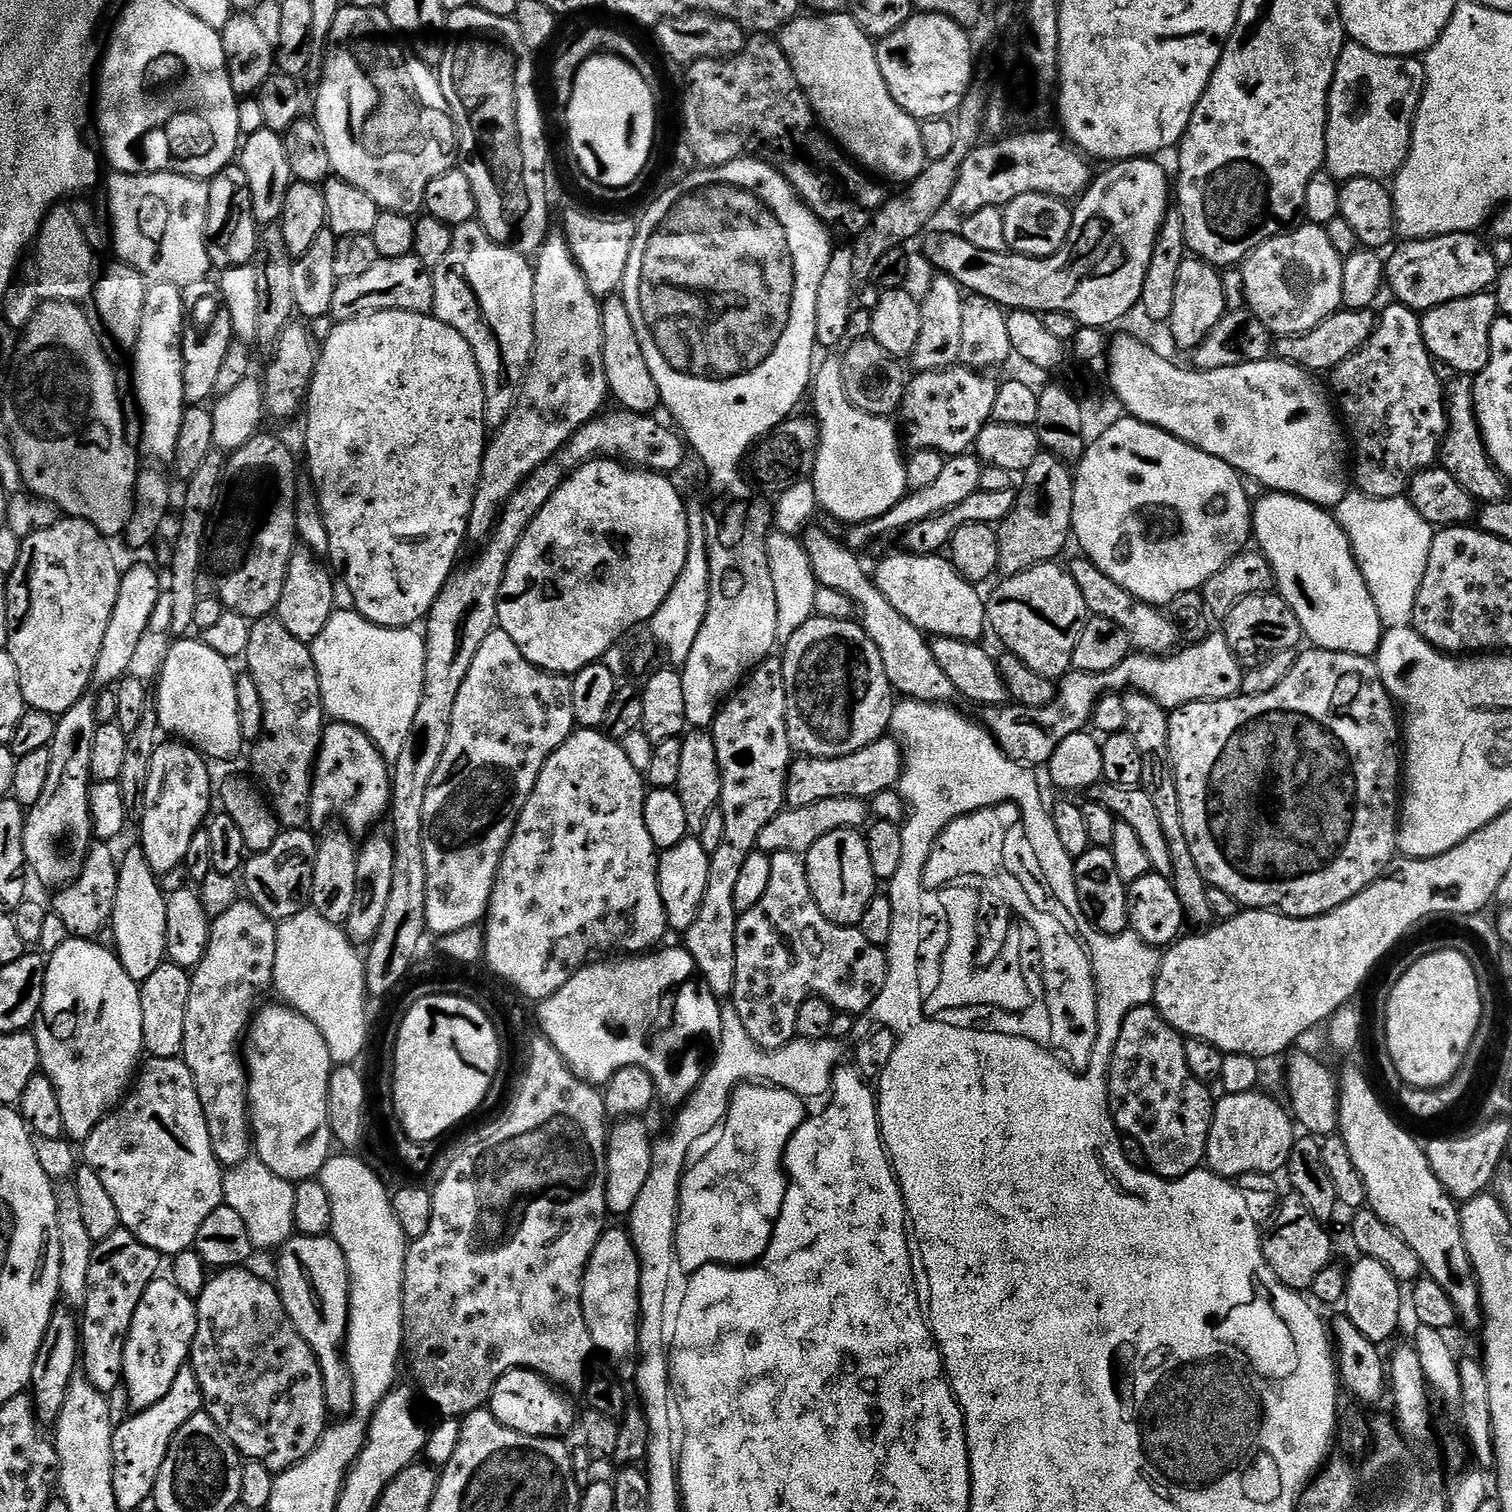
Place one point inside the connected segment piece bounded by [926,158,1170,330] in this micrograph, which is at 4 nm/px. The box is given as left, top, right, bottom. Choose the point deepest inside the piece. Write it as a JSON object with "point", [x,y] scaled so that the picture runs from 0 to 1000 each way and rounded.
{"point":[728,185]}

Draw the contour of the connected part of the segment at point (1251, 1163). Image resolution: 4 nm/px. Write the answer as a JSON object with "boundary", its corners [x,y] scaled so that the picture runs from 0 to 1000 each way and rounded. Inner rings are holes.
{"boundary":[[[835,721],[810,724],[808,726],[808,728],[806,726],[804,728],[802,733],[798,772],[805,778],[810,779],[819,779],[824,776],[840,778],[849,776],[858,753],[858,746],[854,735]]]}

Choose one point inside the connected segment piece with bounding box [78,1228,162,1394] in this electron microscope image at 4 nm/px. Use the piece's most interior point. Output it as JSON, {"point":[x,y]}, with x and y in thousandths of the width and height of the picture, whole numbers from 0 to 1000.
{"point":[79,838]}

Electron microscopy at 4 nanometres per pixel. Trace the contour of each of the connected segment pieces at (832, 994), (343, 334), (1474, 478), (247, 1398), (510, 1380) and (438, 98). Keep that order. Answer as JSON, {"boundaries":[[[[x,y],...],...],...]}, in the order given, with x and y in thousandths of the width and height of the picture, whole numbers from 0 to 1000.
{"boundaries":[[[[512,563],[510,567],[507,591],[496,602],[489,604],[487,609],[485,652],[483,659],[483,666],[487,667],[493,684],[507,696],[527,687],[525,675],[528,674],[528,665],[536,659],[544,659],[556,671],[573,670],[581,657],[583,657],[587,646],[587,634],[584,626],[575,623],[568,613],[552,611],[545,606],[536,589],[534,571],[525,563]]],[[[255,205],[244,206],[243,209],[235,209],[233,212],[224,212],[218,222],[213,225],[209,246],[206,249],[206,255],[204,257],[203,267],[206,267],[207,283],[201,286],[201,299],[204,301],[203,314],[209,322],[213,335],[213,343],[216,345],[216,353],[218,353],[216,370],[220,370],[220,376],[225,376],[228,380],[228,386],[233,394],[232,401],[250,415],[272,415],[277,413],[282,408],[290,393],[302,375],[302,370],[304,368],[304,362],[310,354],[310,341],[312,339],[315,320],[317,317],[317,309],[320,305],[320,256],[313,231],[311,231],[311,226],[308,226],[308,224],[306,224],[303,218],[296,217],[288,208],[280,206]]],[[[963,247],[960,252],[956,254],[956,267],[958,268],[958,286],[955,292],[952,294],[952,306],[970,324],[974,330],[981,333],[987,333],[991,331],[998,330],[998,318],[989,310],[989,306],[981,294],[979,280],[976,276],[976,267],[975,266],[975,251],[971,247]]],[[[161,837],[149,839],[142,842],[140,847],[136,849],[130,860],[130,882],[127,886],[127,894],[126,895],[126,904],[128,906],[132,921],[135,923],[134,933],[137,934],[140,941],[145,944],[146,948],[154,955],[162,966],[169,966],[177,971],[180,975],[188,974],[193,971],[198,966],[202,966],[210,956],[210,954],[214,950],[215,944],[218,942],[217,929],[214,928],[214,912],[212,909],[212,902],[206,895],[206,891],[197,882],[196,878],[193,876],[193,872],[190,871],[188,862],[185,860],[185,855],[182,849],[174,847],[169,844]]],[[[339,905],[329,913],[325,920],[324,933],[329,940],[337,946],[343,946],[343,948],[368,951],[373,948],[370,947],[374,946],[378,942],[380,942],[378,929],[375,925],[376,925],[360,910],[356,910],[356,908],[347,905]]],[[[226,5],[224,12],[221,12],[221,17],[217,23],[216,30],[213,35],[214,47],[212,48],[212,52],[209,58],[209,75],[208,79],[209,83],[213,86],[213,91],[216,94],[216,102],[218,102],[220,114],[224,118],[233,122],[237,126],[242,128],[252,139],[255,140],[265,140],[267,143],[274,144],[280,137],[280,126],[290,115],[295,115],[300,110],[300,104],[303,101],[302,91],[302,82],[296,75],[296,68],[292,62],[290,50],[284,43],[280,42],[274,36],[270,37],[262,37],[262,32],[259,28],[263,26],[263,22],[259,18],[256,7],[251,5],[231,5]]]]}

